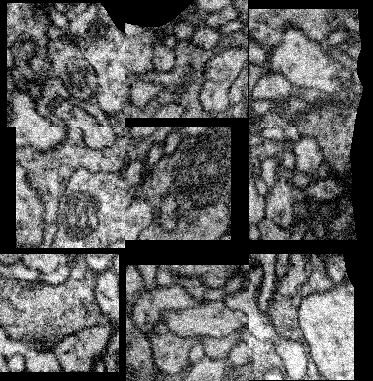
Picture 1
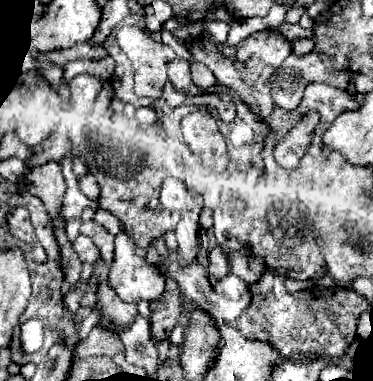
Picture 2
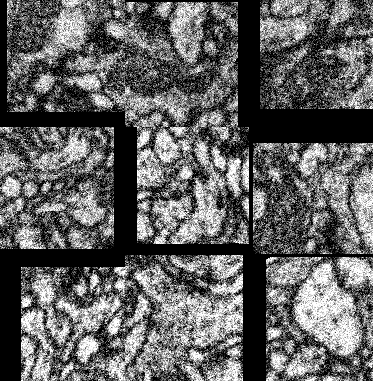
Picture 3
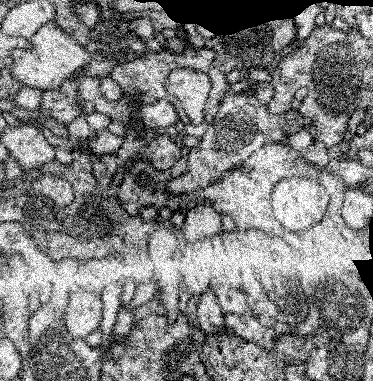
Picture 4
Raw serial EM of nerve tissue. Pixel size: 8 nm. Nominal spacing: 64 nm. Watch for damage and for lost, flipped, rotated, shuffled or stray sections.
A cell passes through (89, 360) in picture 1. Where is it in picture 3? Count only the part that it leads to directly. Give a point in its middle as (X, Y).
(164, 214)

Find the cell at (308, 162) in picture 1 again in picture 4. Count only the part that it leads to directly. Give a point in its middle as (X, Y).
(29, 148)

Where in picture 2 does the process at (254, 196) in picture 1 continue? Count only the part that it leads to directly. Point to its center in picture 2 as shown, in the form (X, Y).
(86, 184)

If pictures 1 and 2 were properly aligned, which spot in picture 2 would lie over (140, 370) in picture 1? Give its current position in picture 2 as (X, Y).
(196, 327)

